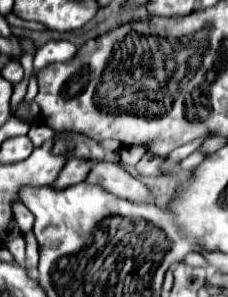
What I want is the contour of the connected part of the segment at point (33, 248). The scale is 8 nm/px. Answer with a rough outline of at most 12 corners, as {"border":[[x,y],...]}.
{"border":[[29,231],[25,237],[27,243],[27,267],[35,267],[39,261],[39,245],[35,235]]}

